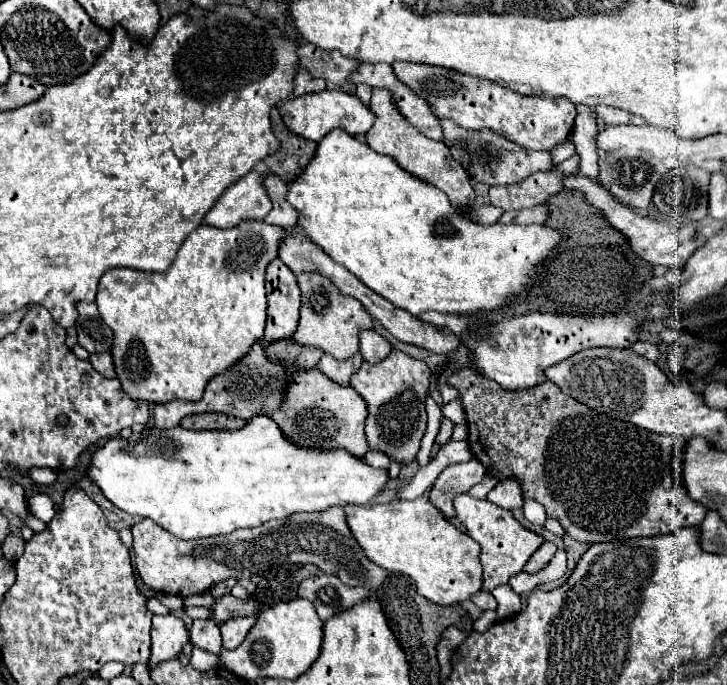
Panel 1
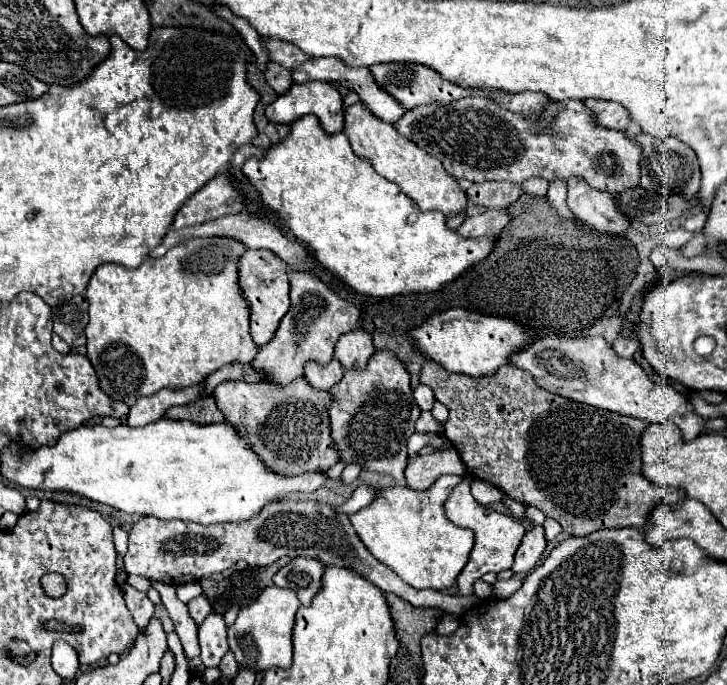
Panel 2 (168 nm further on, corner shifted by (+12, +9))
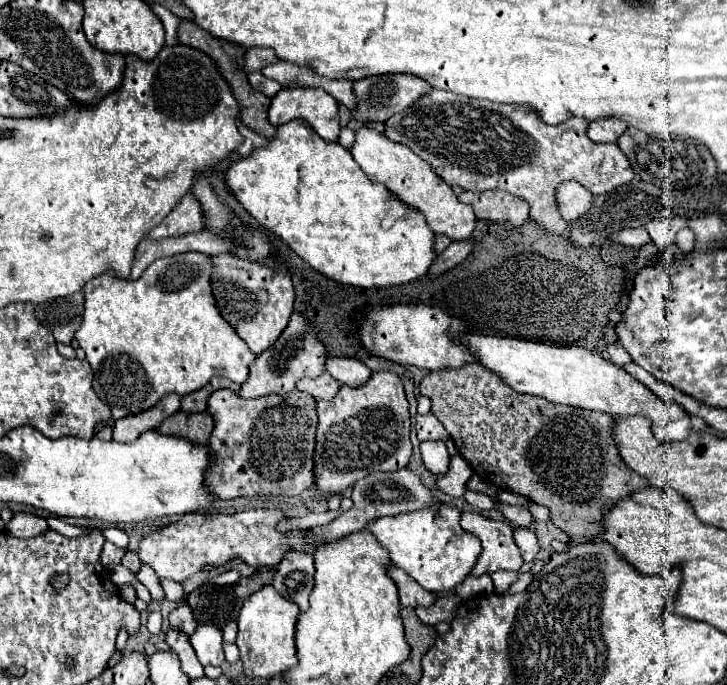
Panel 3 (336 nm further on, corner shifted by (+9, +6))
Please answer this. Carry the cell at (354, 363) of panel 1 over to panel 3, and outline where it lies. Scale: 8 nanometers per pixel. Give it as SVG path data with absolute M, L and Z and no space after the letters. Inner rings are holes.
M323 371L323 373L321 373L319 377L315 377L315 379L301 379L301 381L297 383L297 391L307 393L307 395L311 395L313 399L331 401L331 399L337 395L337 391L339 391L339 383L337 383L327 371Z

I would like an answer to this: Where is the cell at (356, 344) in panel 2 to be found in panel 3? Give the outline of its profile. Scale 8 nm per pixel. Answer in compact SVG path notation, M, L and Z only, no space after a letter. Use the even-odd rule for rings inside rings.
M329 357L325 361L325 369L339 385L349 387L359 387L371 377L371 371L365 363L349 357Z

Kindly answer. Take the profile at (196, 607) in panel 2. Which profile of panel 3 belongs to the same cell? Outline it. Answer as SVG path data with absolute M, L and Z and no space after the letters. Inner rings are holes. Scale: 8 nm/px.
M181 603L177 609L173 609L173 611L169 613L167 621L169 621L169 627L171 627L171 629L183 631L185 635L191 635L191 633L195 631L195 627L197 627L197 623L195 623L195 619L193 619L193 615L191 615L191 609L189 609L185 603Z

